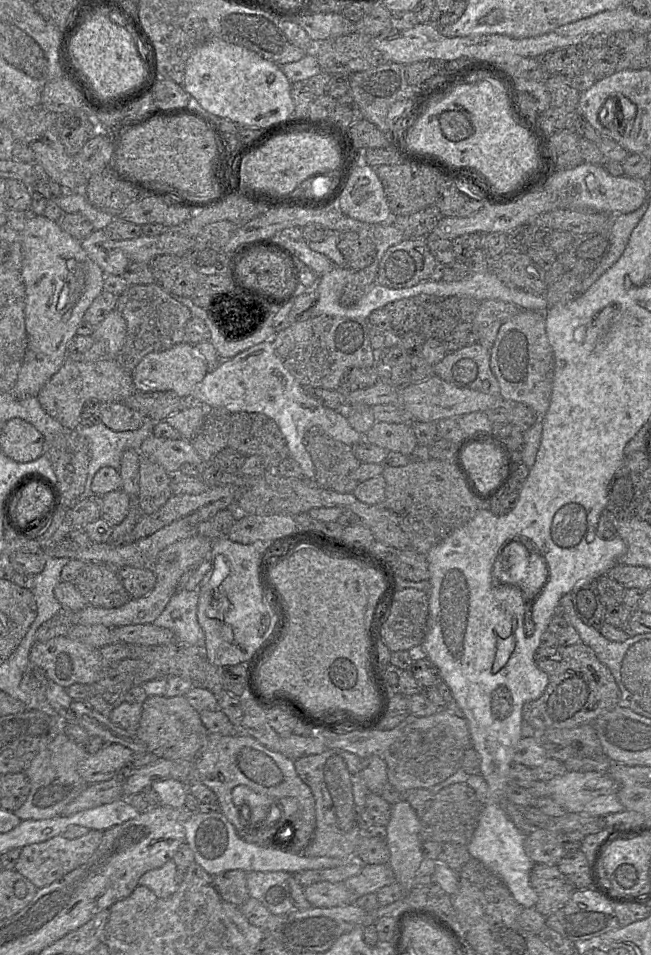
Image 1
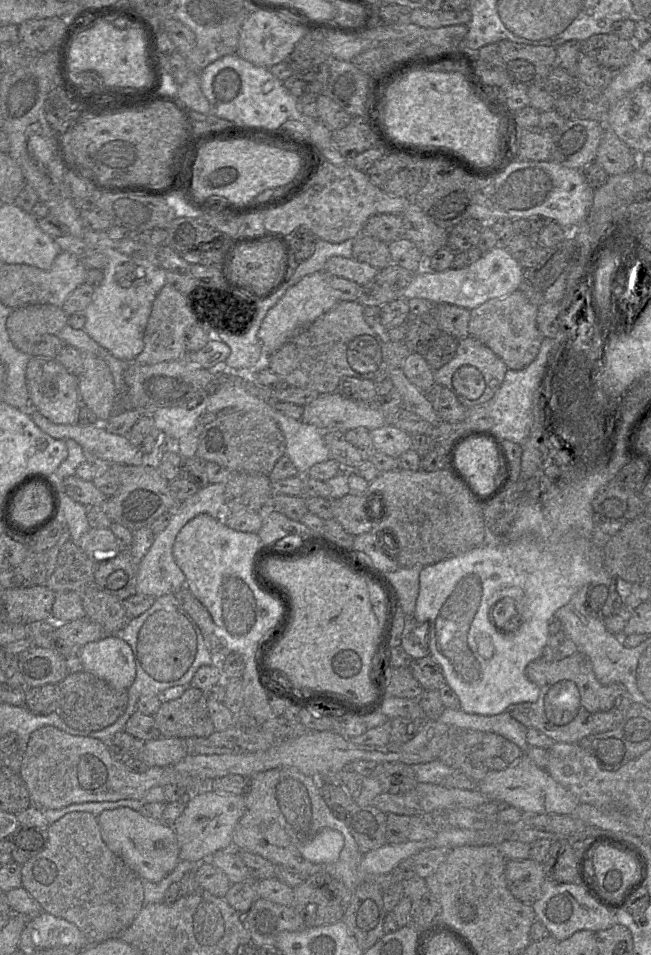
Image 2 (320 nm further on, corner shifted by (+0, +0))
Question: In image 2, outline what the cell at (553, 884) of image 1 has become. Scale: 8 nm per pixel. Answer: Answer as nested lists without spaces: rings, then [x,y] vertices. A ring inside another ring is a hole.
[[[530,858],[507,860],[505,879],[508,889],[522,902],[532,905],[538,900],[546,878],[543,863]]]

